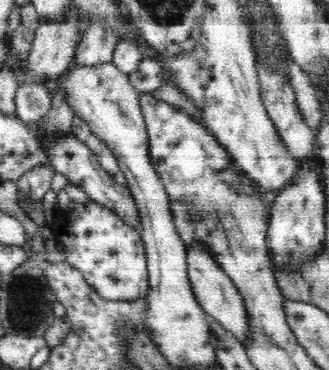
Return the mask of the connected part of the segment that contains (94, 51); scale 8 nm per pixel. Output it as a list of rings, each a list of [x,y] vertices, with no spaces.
[[[91,24],[76,48],[76,66],[97,66],[103,62],[112,62],[117,44],[117,31],[106,24]]]

